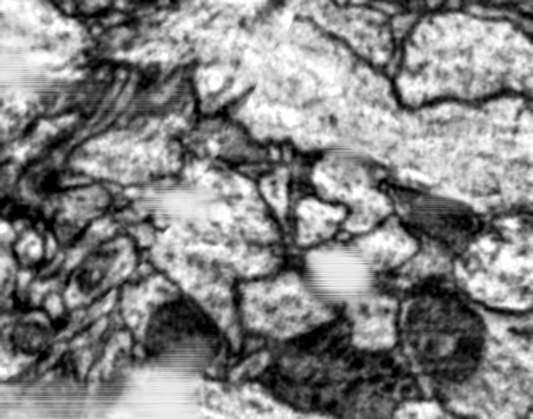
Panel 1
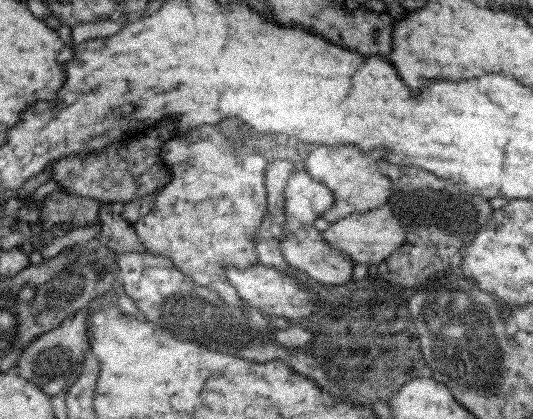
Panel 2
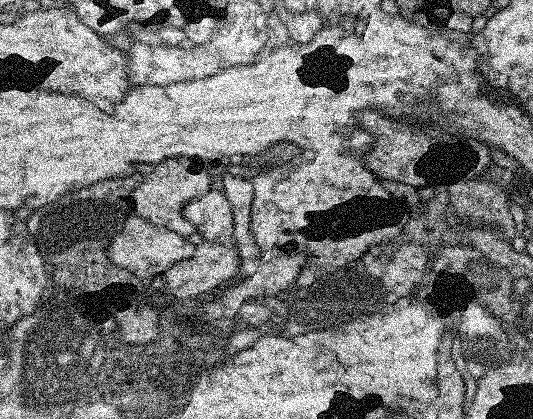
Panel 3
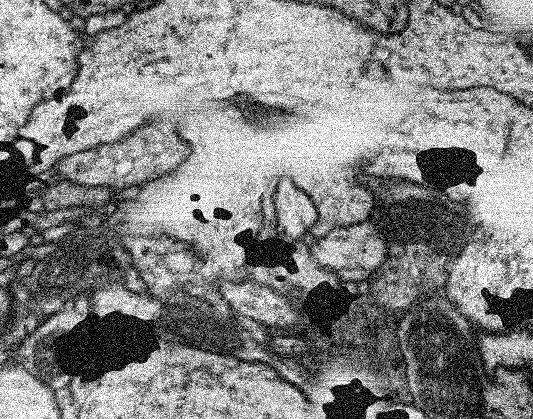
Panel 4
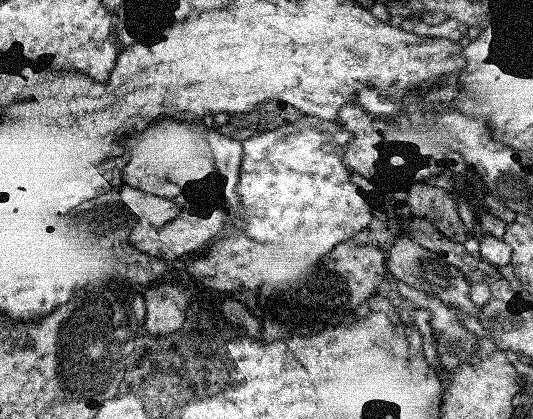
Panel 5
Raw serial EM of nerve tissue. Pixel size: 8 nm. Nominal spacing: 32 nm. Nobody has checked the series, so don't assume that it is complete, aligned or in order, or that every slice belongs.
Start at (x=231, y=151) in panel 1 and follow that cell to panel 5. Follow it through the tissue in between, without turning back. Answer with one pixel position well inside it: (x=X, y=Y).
(x=269, y=117)

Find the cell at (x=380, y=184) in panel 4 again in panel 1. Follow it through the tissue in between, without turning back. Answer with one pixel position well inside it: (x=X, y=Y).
(x=442, y=229)

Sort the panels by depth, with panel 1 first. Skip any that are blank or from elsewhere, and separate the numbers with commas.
1, 5, 3, 2, 4

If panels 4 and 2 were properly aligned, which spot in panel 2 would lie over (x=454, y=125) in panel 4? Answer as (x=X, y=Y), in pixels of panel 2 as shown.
(x=459, y=115)

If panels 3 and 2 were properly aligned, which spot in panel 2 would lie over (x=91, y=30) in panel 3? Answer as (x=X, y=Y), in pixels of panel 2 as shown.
(x=421, y=12)

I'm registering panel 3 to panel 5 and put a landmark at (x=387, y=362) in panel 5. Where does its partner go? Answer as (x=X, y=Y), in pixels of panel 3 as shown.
(x=416, y=354)

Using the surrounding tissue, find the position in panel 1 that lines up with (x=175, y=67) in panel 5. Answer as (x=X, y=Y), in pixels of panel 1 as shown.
(x=324, y=90)

